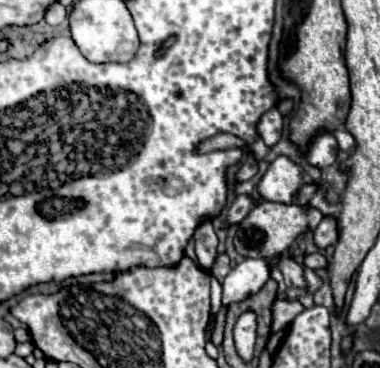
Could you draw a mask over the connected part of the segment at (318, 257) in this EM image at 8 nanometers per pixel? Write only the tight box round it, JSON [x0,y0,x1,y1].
[304,253,328,269]

